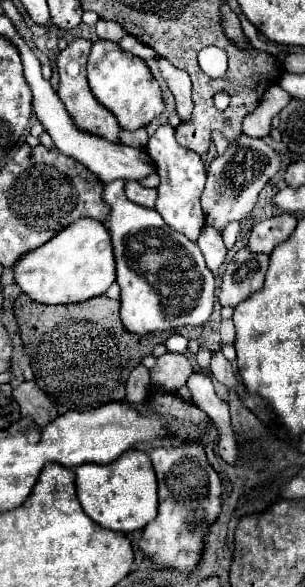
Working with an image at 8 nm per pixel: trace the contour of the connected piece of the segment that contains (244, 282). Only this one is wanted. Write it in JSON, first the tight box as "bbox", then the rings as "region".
{"bbox":[219,248,269,306],"region":[[[247,248],[237,250],[233,260],[225,266],[219,294],[221,306],[237,306],[249,294],[257,292],[263,286],[267,264],[269,264],[267,254],[253,254]]]}

